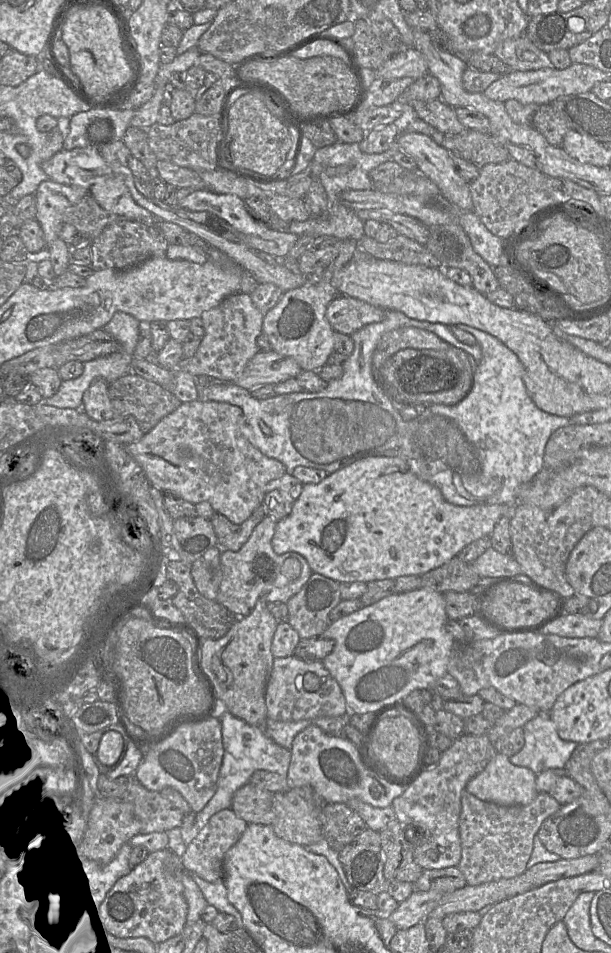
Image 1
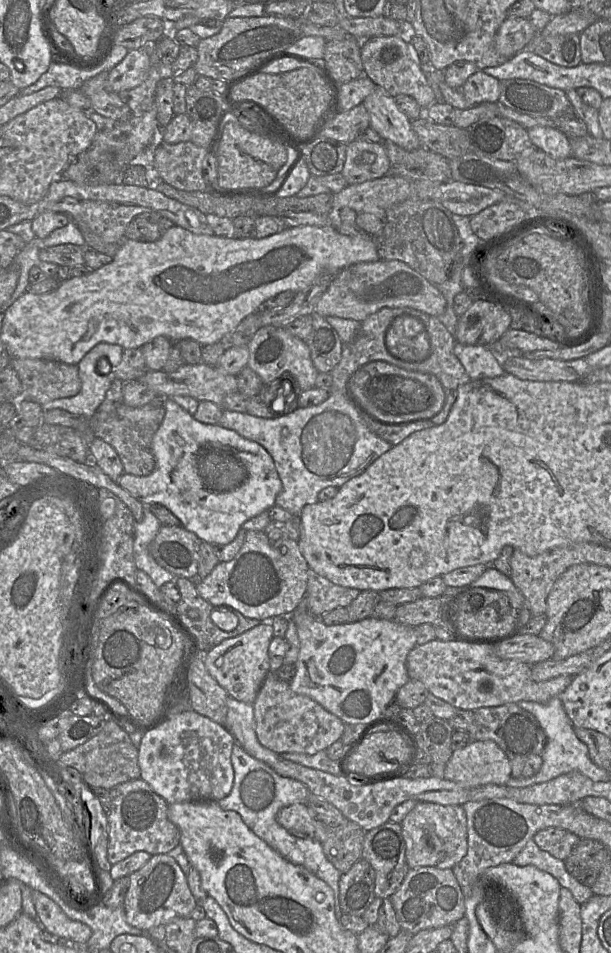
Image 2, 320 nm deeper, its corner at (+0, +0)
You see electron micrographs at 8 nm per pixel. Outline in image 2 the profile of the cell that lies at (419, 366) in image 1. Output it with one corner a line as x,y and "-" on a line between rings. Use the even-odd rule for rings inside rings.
372,361
358,369
349,379
347,391
357,407
383,423
399,424
431,419
444,406
441,382
431,373
411,371
385,361

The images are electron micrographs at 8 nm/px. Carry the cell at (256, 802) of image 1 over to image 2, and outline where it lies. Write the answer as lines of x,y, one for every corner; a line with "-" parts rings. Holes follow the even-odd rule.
306,803
283,807
276,818
277,822
295,837
315,839
320,843
327,838
328,827
313,815

